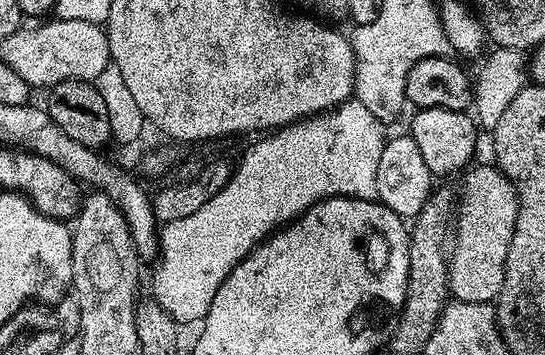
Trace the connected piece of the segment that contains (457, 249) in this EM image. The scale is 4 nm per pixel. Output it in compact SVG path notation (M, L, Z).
M474 163L461 174L462 190L456 193L452 244L448 249L448 293L464 303L493 302L504 287L508 247L516 227L518 196L514 185L493 163Z

